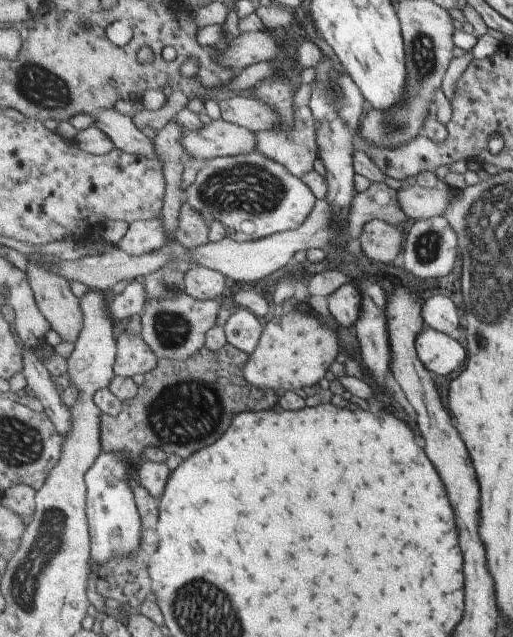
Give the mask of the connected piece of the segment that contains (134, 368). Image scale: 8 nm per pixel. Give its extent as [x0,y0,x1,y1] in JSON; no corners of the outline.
[114,333,159,376]

